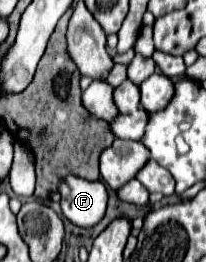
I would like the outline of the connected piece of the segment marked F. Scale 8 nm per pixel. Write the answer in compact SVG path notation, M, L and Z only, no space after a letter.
M69 175L61 185L63 215L77 227L95 227L107 209L107 191L101 181L87 181Z

